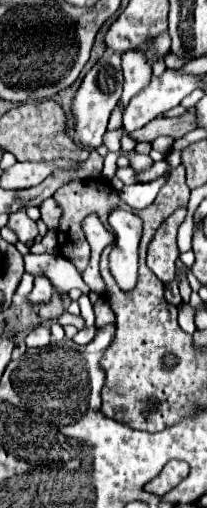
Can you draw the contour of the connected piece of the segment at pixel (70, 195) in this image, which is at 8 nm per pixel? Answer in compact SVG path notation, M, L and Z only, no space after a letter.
M104 179L102 181L72 181L72 183L66 183L62 189L58 189L58 193L54 193L54 199L64 209L60 229L57 230L60 253L66 255L68 259L72 259L76 269L82 273L86 269L86 263L88 263L88 257L90 257L90 247L88 247L88 241L82 233L84 217L90 215L90 213L98 213L100 221L106 225L108 223L106 219L114 209L128 209L128 205L118 197L114 187L110 187L110 183L104 181Z

